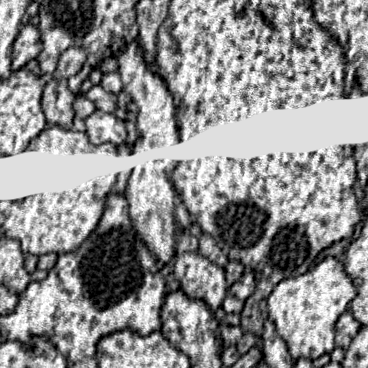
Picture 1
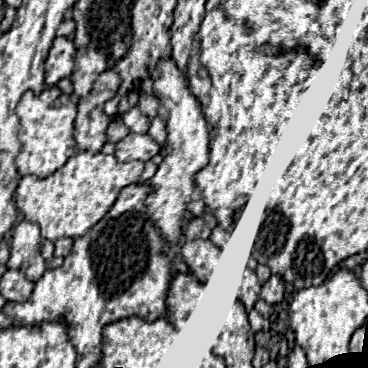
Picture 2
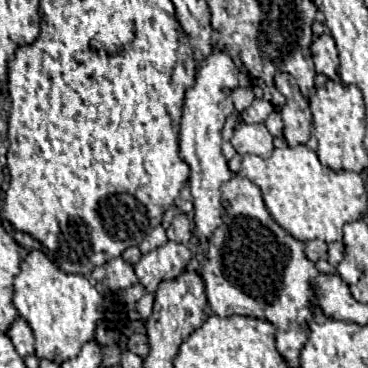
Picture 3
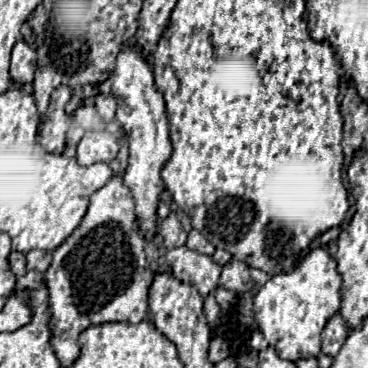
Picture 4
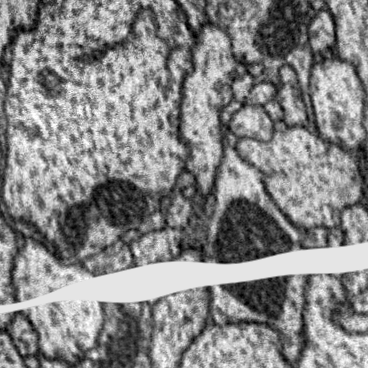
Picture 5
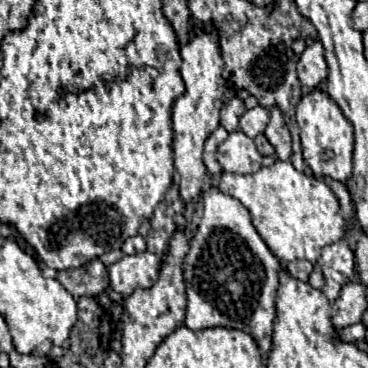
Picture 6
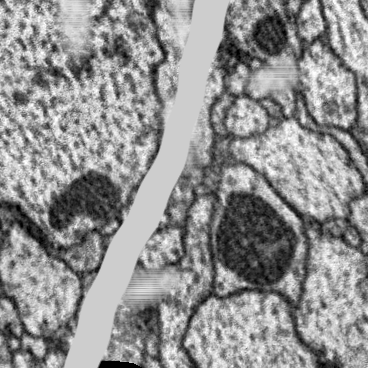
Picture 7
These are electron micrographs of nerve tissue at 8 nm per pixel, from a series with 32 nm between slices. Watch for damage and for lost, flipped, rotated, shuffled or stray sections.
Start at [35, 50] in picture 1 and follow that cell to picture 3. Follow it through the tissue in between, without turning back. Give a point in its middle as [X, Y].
[325, 54]

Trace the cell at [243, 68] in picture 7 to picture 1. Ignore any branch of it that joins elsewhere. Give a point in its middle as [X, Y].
[111, 83]

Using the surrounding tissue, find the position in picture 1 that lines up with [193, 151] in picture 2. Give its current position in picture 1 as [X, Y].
[163, 132]

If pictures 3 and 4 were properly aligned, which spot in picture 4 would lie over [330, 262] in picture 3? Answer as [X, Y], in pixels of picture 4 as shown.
[24, 273]

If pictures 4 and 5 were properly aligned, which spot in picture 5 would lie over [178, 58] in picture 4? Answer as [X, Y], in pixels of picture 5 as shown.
[167, 39]

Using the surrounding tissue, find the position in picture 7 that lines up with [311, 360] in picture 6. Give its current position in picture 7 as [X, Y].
[342, 314]

